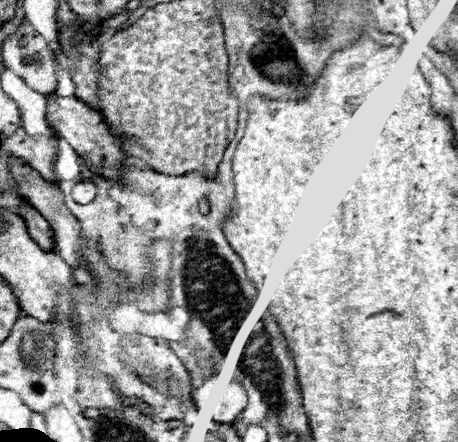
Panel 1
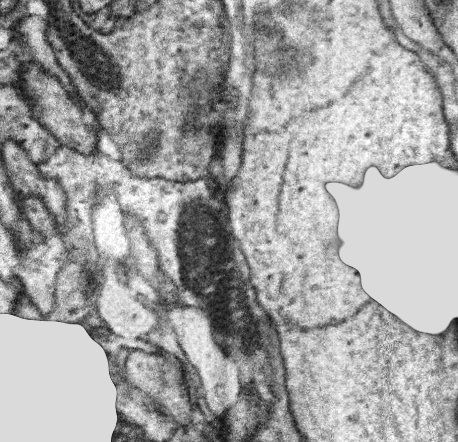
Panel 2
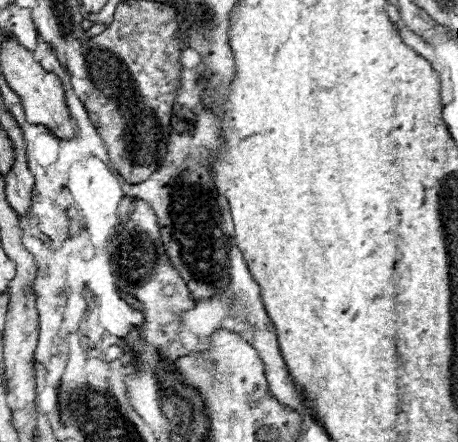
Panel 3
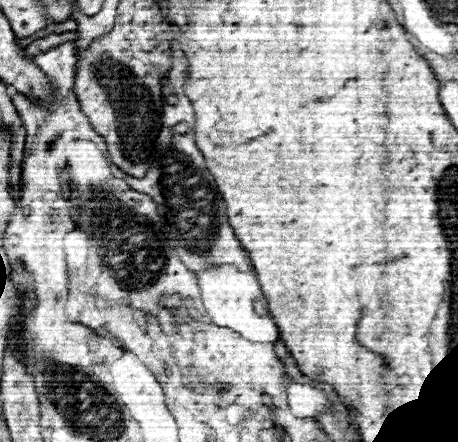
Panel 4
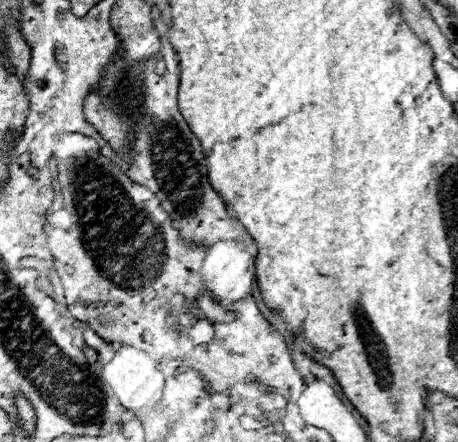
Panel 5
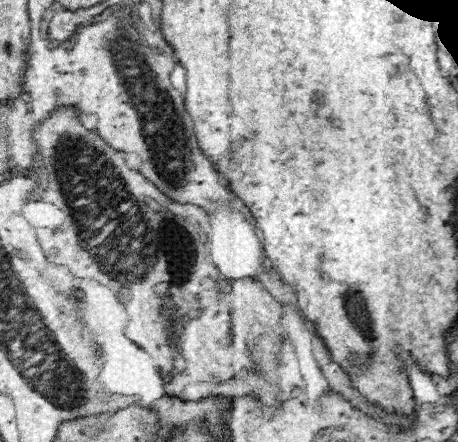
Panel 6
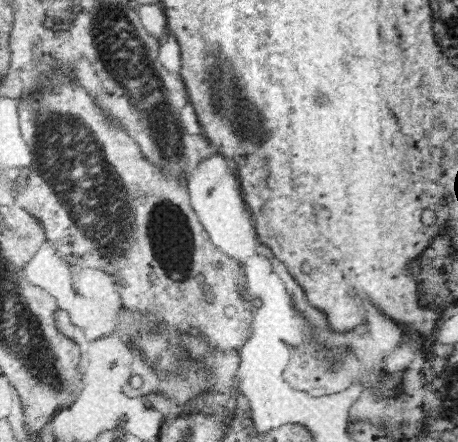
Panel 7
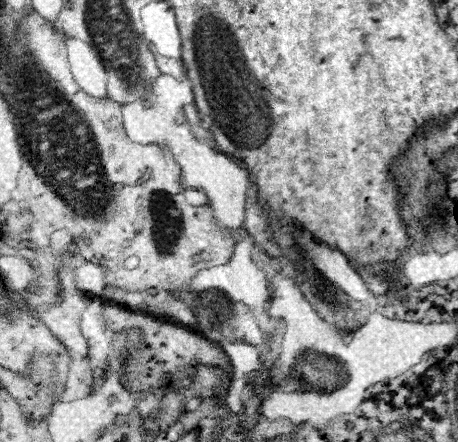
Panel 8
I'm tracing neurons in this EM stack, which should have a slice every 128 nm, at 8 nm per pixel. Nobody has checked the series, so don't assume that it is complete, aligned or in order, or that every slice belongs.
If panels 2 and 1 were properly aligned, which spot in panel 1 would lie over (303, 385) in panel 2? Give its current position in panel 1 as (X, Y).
(309, 388)

